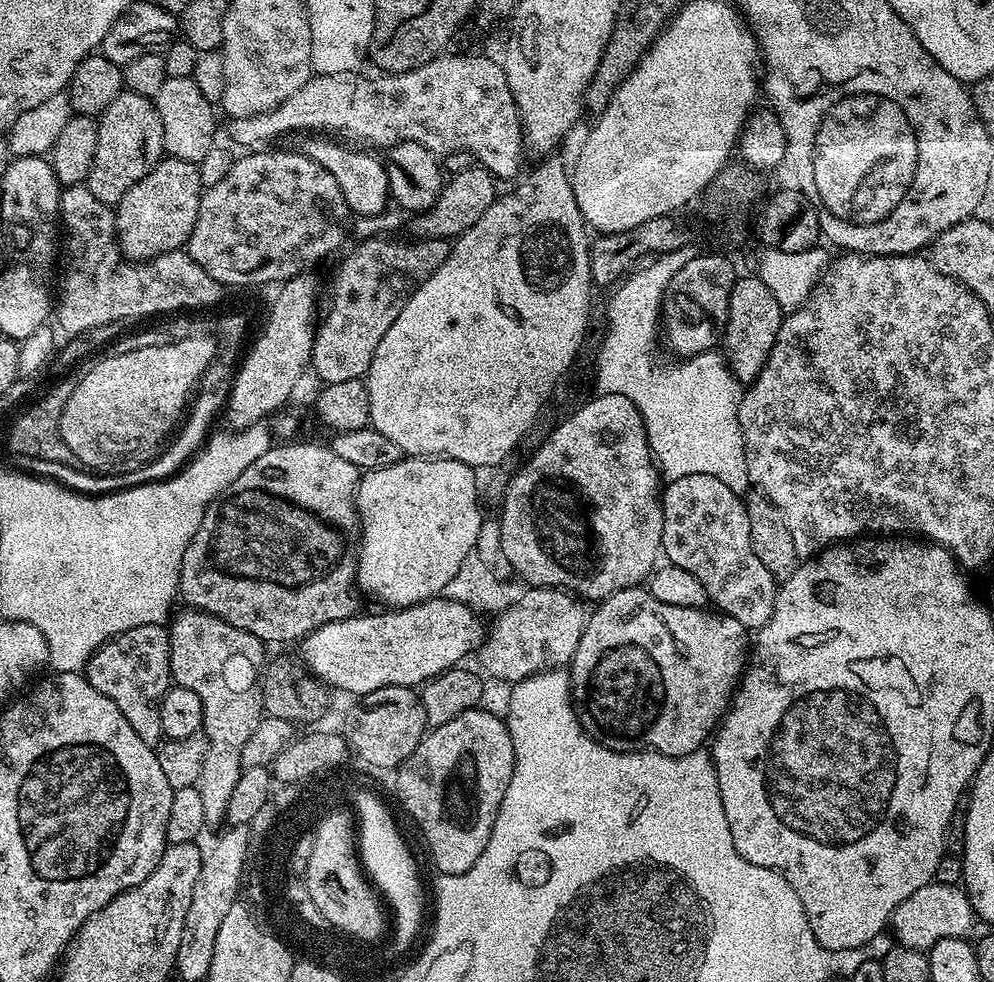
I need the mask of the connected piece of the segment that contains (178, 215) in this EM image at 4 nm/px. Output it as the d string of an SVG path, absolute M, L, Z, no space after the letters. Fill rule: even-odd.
M165 158L142 178L115 205L116 243L127 259L133 262L152 260L163 252L183 249L198 218L202 185L197 165L185 160Z

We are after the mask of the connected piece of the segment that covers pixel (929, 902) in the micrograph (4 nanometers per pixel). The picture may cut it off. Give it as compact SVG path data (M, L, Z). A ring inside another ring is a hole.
M935 882L922 886L906 902L902 902L892 912L890 932L895 943L901 948L918 948L927 950L942 942L942 938L964 938L969 934L972 923L977 923L978 917L972 911L972 903L968 894L960 886L946 886Z

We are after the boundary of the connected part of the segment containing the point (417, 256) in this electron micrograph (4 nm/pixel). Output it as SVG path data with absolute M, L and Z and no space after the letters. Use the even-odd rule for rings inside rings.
M392 238L361 239L356 249L341 262L332 276L332 293L328 296L328 313L319 321L312 341L311 371L316 371L318 379L325 385L364 378L368 375L368 367L374 358L374 350L378 350L378 342L390 330L394 318L402 314L402 306L446 262L447 240L425 240L423 238L407 238L408 240L390 240Z

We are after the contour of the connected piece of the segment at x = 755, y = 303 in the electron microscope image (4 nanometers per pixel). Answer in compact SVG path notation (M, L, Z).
M756 274L741 275L736 285L732 287L728 321L722 337L723 355L741 385L751 384L763 370L764 364L770 358L770 350L780 333L781 319L782 309L778 306L774 294L770 294L766 282L762 282Z

